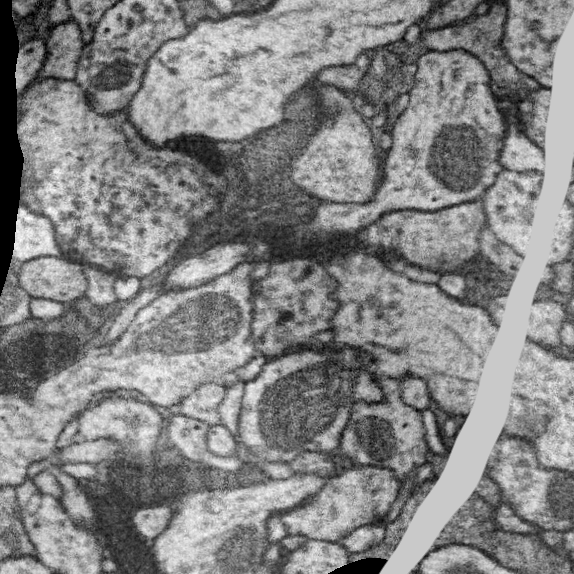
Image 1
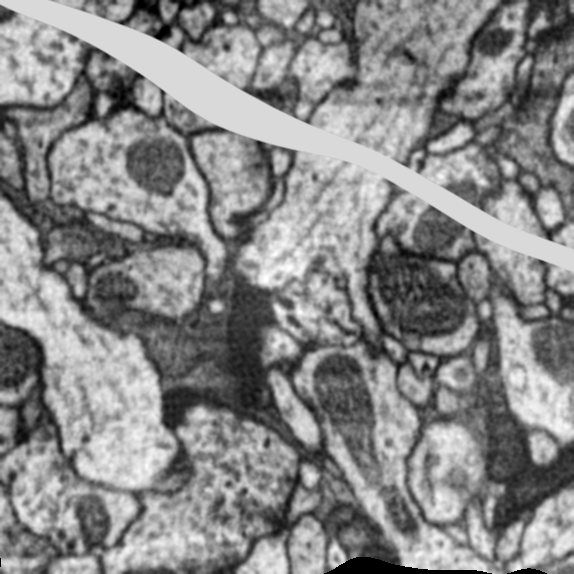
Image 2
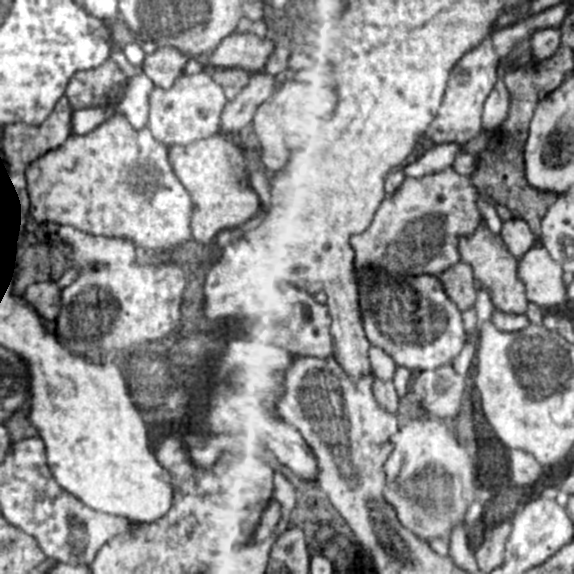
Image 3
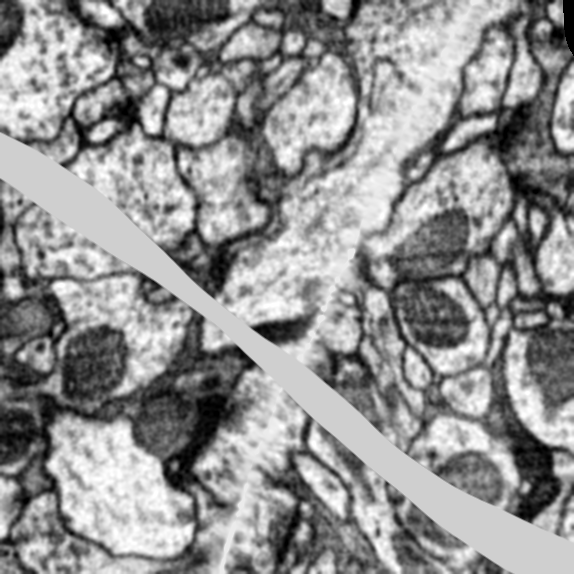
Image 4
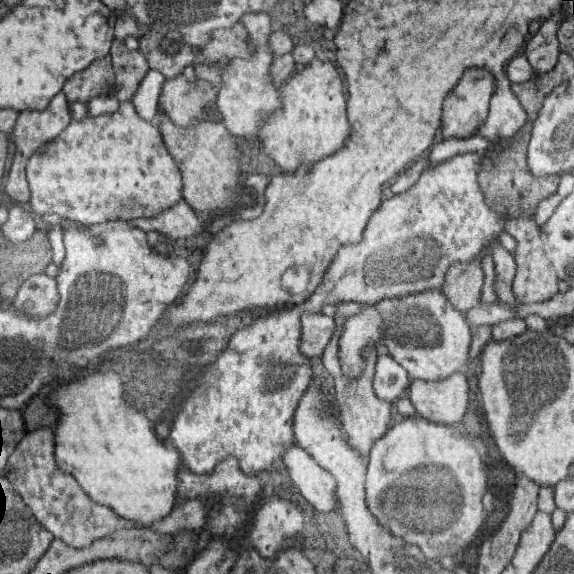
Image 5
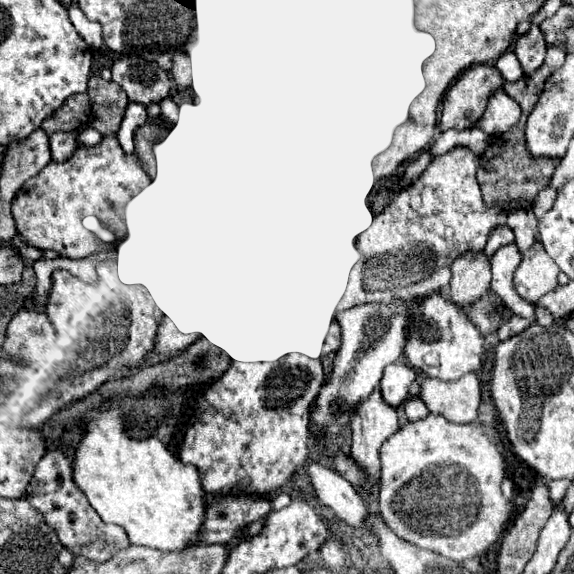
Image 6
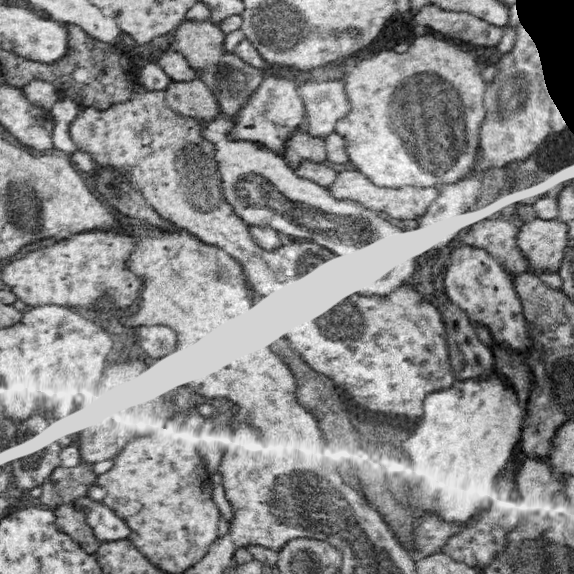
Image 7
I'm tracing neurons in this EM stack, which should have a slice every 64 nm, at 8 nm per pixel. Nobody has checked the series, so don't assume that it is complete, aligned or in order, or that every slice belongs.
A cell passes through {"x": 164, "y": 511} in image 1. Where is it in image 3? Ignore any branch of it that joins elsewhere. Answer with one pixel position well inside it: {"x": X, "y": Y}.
{"x": 525, "y": 470}

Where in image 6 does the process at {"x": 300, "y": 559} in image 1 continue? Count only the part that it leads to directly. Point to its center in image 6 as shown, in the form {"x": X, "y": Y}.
{"x": 537, "y": 276}

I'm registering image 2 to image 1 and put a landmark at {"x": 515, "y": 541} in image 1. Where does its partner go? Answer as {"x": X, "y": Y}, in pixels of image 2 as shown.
{"x": 538, "y": 86}

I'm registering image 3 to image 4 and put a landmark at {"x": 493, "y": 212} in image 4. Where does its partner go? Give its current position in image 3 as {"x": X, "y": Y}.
{"x": 469, "y": 226}

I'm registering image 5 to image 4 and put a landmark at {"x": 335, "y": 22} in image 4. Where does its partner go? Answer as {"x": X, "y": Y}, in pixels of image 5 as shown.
{"x": 322, "y": 29}

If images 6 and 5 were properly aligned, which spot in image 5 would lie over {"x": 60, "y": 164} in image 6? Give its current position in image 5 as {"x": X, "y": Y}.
{"x": 79, "y": 128}

